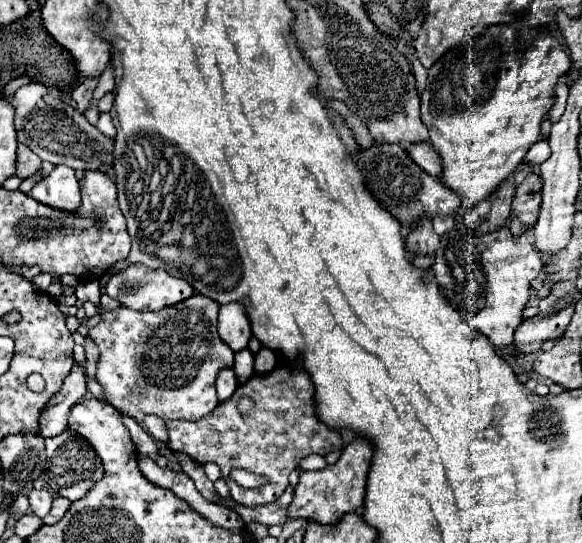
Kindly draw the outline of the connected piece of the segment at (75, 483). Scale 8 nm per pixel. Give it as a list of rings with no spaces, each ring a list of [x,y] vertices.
[[[65,429],[61,435],[45,439],[45,449],[47,449],[47,463],[41,479],[45,487],[49,487],[49,491],[67,497],[69,501],[81,499],[91,489],[91,485],[103,477],[103,463],[99,461],[99,455],[91,447],[91,443],[81,435],[77,435],[73,429]]]

